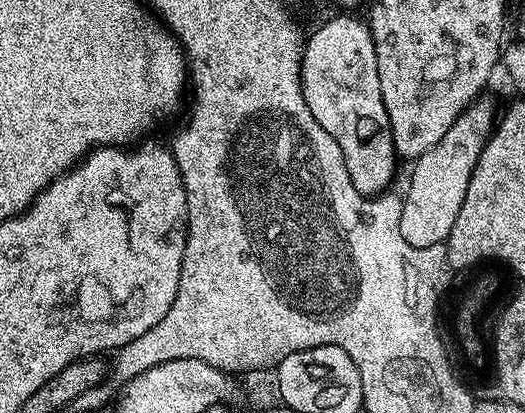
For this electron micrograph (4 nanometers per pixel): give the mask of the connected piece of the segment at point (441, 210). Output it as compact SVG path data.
M475 99L458 116L456 123L452 123L450 133L444 135L444 139L421 158L422 181L411 183L410 198L405 198L402 218L402 233L419 246L443 244L444 239L450 236L452 223L456 223L458 205L464 203L466 182L472 179L474 164L480 159L482 146L490 140L492 132L490 105L482 100Z

